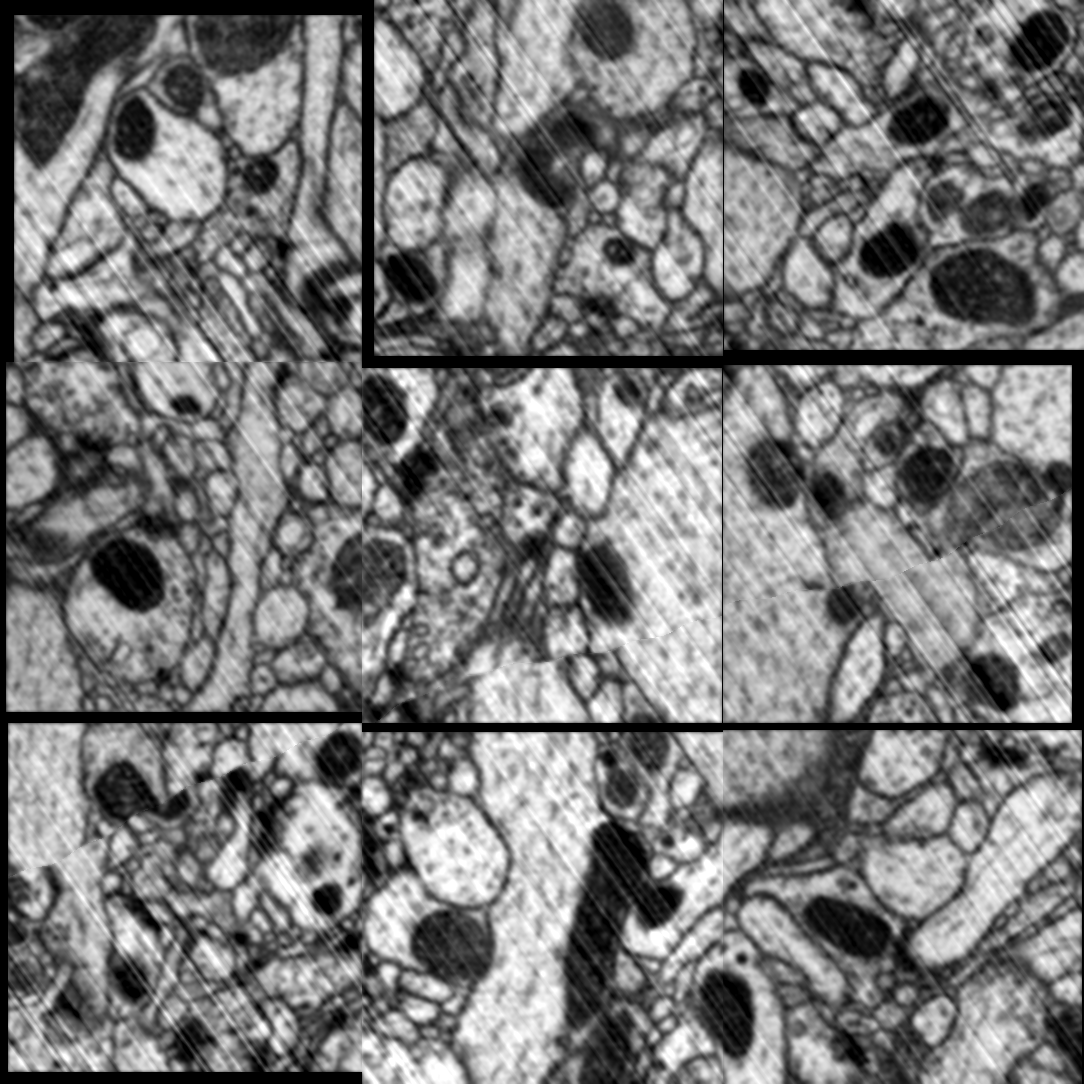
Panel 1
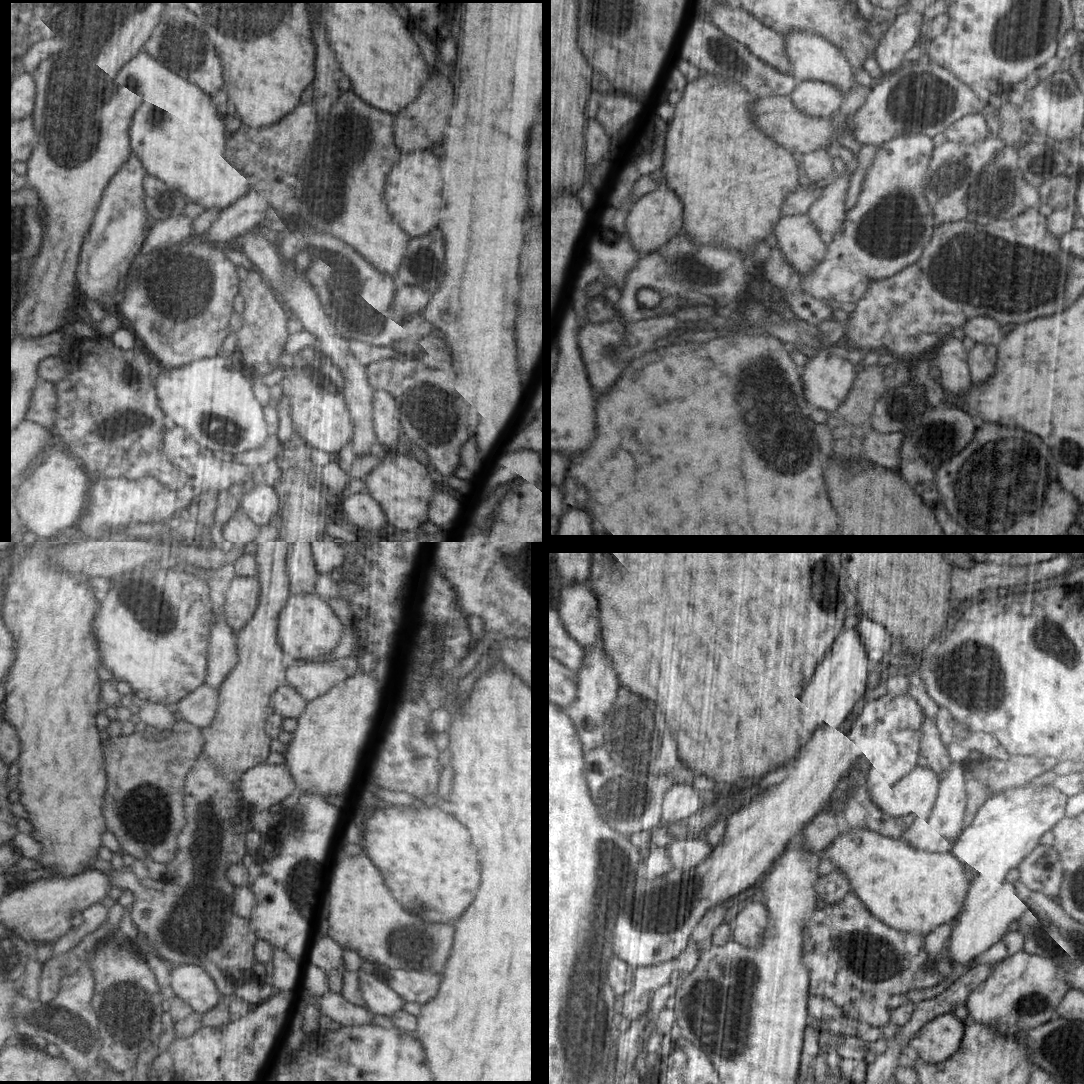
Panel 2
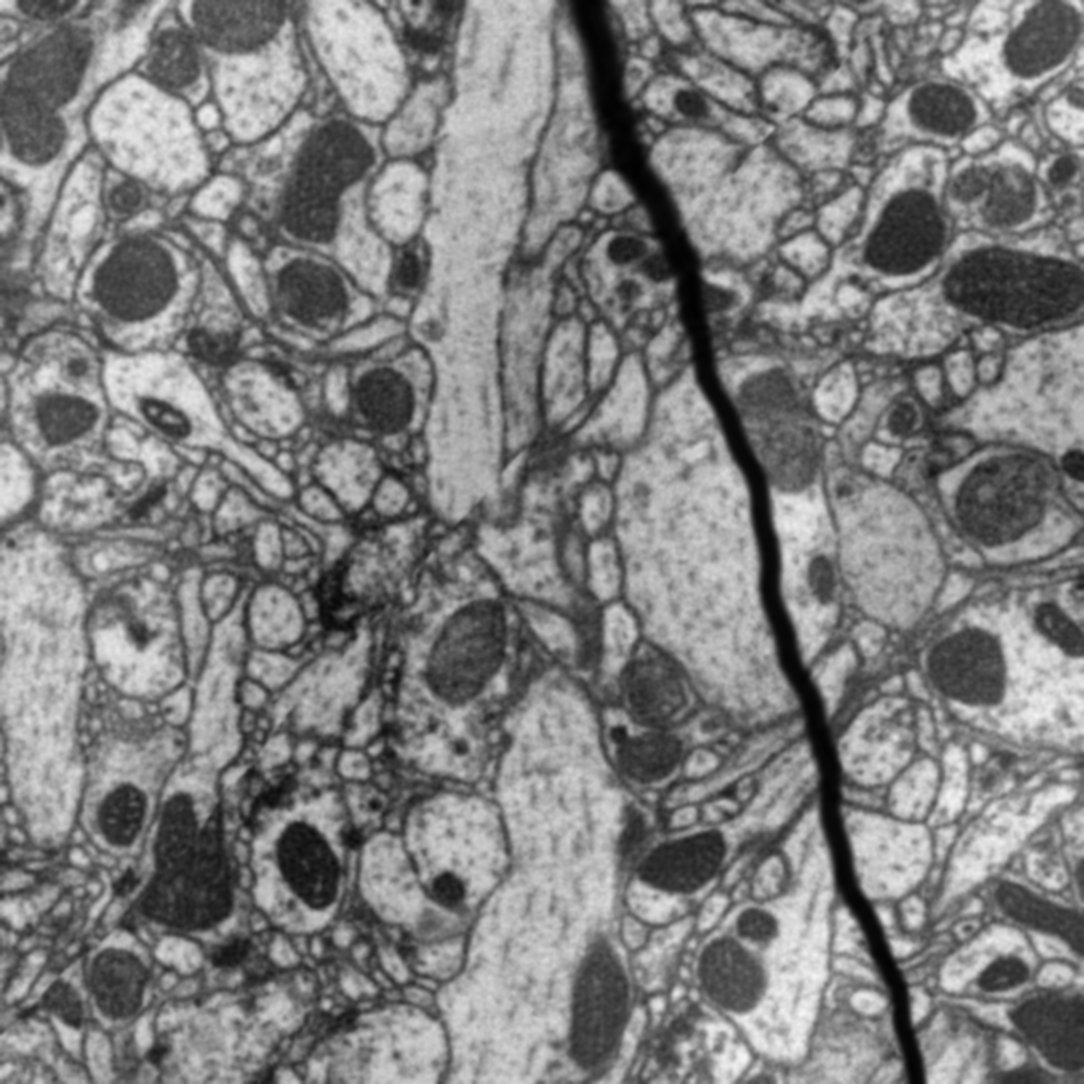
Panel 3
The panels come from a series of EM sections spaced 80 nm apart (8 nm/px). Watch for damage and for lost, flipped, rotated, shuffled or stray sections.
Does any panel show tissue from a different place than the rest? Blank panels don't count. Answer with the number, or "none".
none

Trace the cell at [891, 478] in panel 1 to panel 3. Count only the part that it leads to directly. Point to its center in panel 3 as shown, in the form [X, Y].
[881, 460]

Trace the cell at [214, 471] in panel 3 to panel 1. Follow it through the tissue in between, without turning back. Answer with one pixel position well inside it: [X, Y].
[222, 489]

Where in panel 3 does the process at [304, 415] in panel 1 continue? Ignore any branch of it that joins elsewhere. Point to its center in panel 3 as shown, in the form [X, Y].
[262, 397]

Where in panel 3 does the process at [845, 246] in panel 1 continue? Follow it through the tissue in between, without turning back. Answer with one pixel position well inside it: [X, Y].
[832, 220]

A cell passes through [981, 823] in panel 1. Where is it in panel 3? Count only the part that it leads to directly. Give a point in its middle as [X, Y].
[954, 794]

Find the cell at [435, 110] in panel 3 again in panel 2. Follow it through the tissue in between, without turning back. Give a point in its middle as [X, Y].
[418, 127]

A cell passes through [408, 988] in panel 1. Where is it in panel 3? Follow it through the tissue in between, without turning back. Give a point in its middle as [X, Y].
[443, 960]

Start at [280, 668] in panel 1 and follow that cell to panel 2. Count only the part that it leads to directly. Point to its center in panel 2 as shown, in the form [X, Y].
[312, 680]

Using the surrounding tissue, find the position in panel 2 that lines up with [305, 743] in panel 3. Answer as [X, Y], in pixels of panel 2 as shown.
[312, 776]

